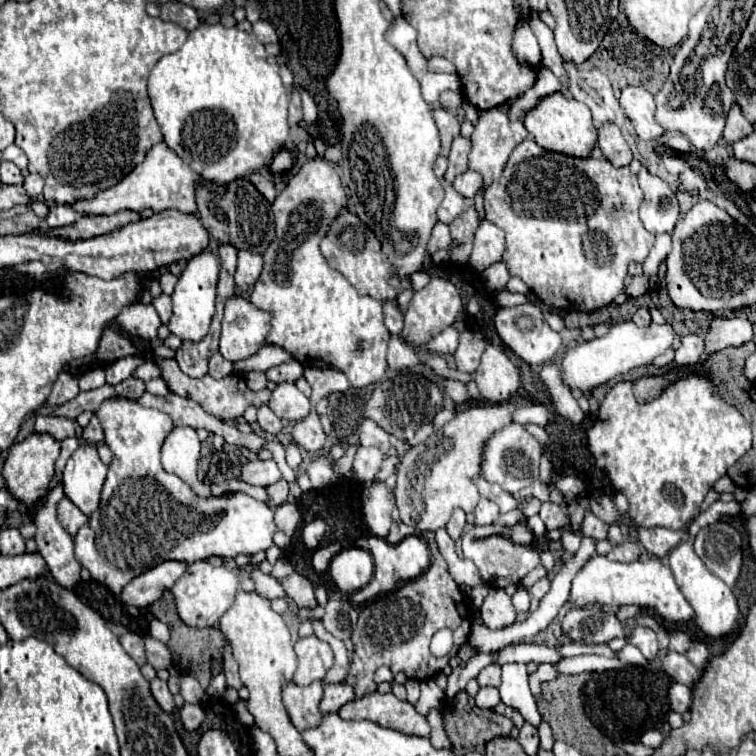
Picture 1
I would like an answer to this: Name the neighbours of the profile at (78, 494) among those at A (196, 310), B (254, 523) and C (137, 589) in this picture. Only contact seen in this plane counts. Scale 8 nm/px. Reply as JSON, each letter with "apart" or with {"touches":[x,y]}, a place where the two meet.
{"A":"apart","B":{"touches":[101,492]},"C":"apart"}

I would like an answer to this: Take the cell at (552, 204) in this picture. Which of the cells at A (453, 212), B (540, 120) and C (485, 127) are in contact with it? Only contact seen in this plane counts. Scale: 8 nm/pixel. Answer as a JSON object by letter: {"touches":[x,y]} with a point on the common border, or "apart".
{"A":"apart","B":{"touches":[556,151]},"C":{"touches":[506,163]}}

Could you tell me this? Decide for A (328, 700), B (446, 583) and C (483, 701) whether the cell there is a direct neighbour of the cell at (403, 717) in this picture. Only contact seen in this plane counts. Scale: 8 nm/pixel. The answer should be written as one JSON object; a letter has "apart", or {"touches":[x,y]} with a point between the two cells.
{"A":{"touches":[345,703]},"B":{"touches":[365,694]},"C":"apart"}

